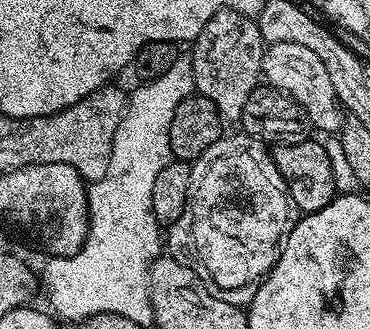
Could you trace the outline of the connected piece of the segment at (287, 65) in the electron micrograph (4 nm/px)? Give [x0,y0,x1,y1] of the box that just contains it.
[261,43,346,135]

